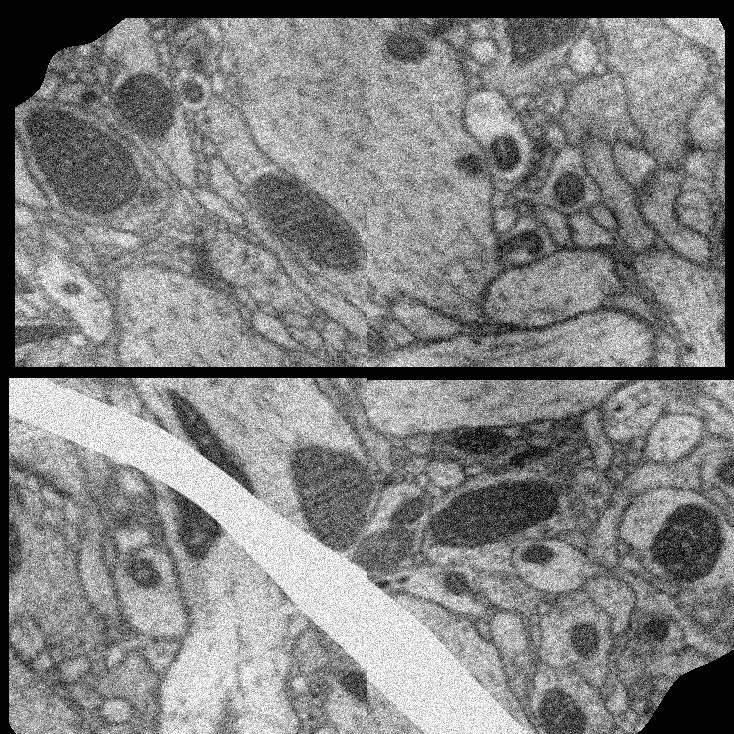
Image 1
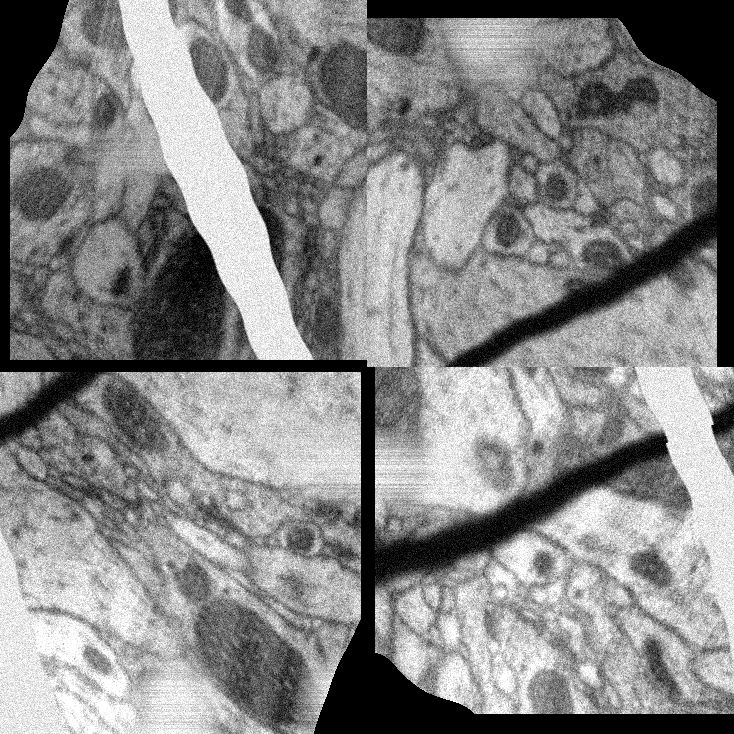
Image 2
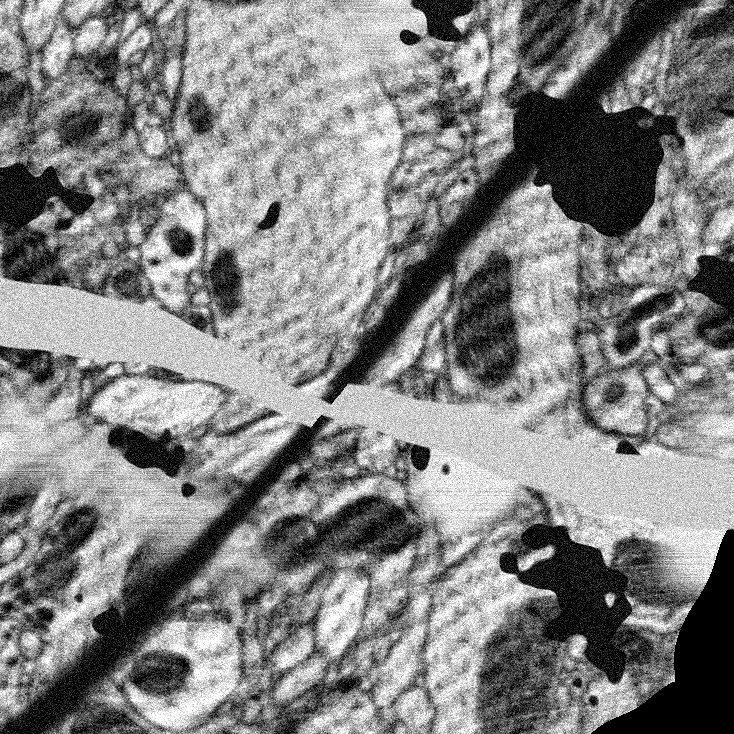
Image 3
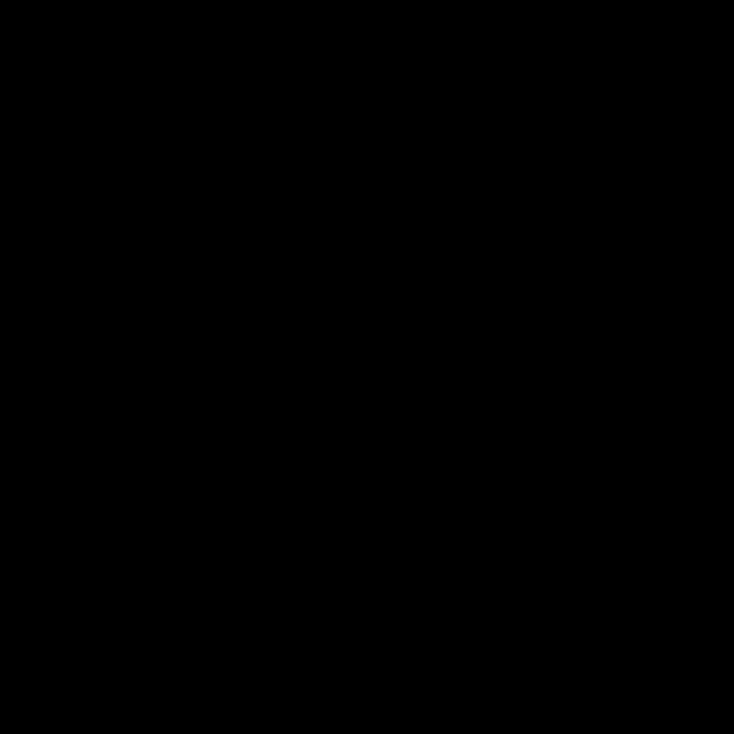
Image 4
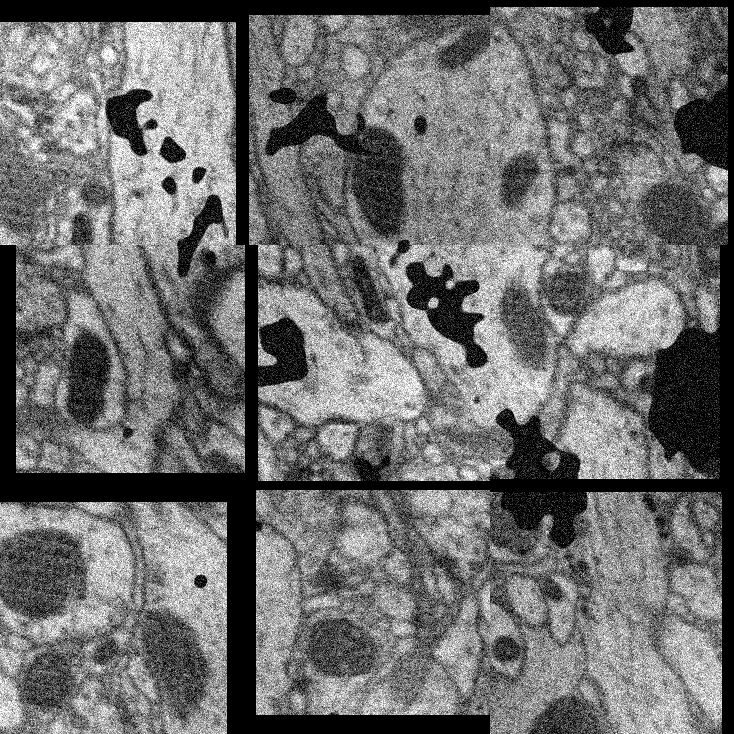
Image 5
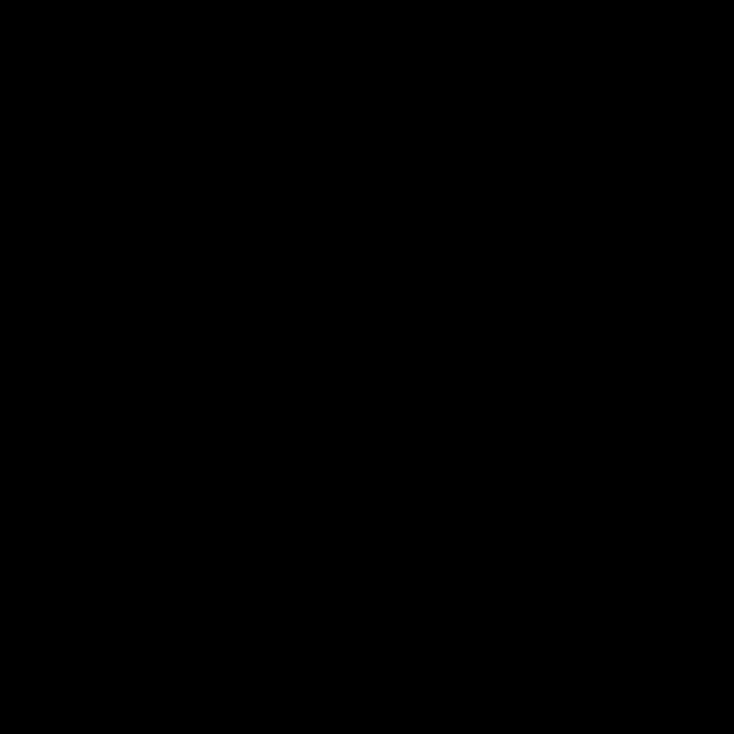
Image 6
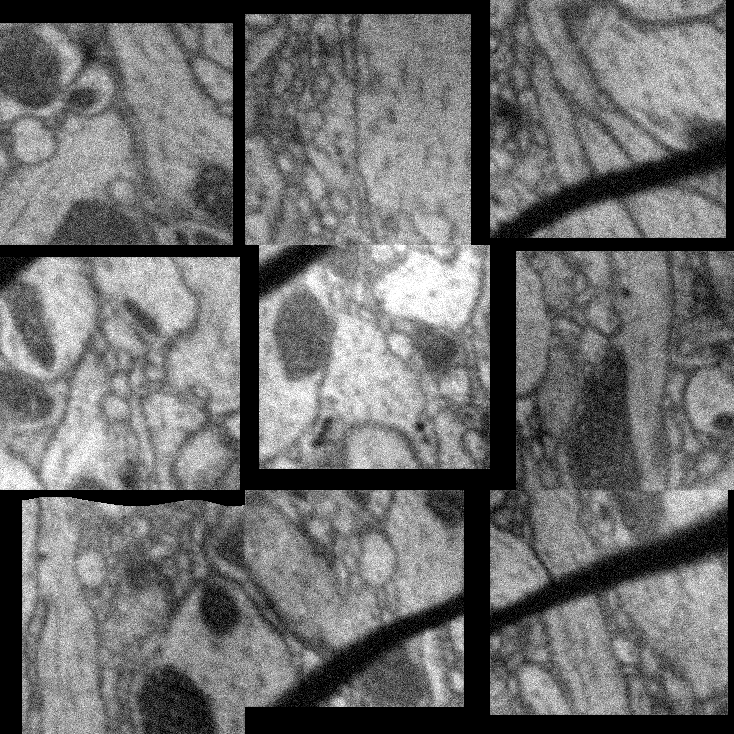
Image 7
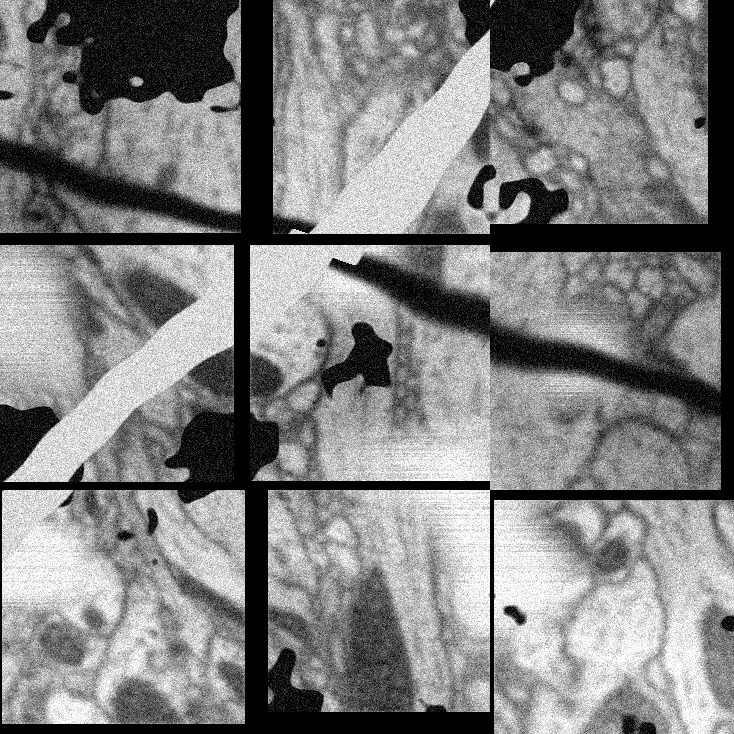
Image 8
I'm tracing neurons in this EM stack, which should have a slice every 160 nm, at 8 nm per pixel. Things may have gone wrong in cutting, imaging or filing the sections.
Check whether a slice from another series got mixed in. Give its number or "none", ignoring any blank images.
none

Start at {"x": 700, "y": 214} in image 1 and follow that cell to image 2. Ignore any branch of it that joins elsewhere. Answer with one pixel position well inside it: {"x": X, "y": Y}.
{"x": 514, "y": 83}

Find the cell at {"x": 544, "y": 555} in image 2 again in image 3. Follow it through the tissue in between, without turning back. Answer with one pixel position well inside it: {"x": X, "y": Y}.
{"x": 614, "y": 406}

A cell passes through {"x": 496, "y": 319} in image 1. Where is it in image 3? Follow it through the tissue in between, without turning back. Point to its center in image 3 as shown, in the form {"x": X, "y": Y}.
{"x": 164, "y": 410}

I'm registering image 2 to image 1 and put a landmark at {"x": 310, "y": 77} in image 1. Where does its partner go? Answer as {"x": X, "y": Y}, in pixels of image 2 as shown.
{"x": 289, "y": 416}

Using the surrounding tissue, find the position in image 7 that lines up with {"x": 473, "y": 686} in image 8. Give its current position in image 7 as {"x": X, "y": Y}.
{"x": 694, "y": 466}

